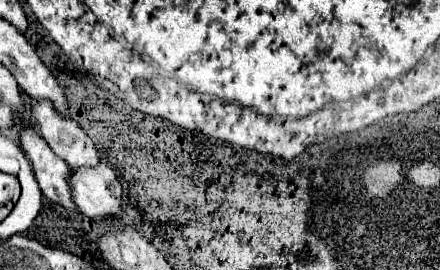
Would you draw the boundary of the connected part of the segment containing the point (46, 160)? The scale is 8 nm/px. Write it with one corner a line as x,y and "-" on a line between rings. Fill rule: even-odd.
22,129
20,141
44,197
48,197
52,203
62,205
68,211
78,211
76,203
72,201
72,171
68,169
68,165
64,165
64,161
60,161
60,157
52,153
48,143
34,129

